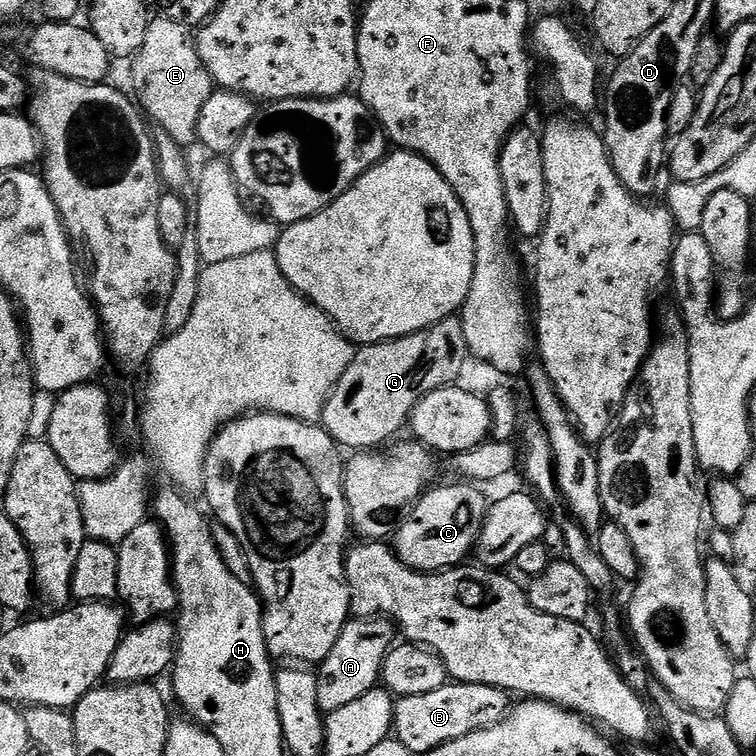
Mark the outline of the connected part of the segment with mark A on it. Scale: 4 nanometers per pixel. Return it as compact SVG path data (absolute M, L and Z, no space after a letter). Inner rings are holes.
M352 618L344 625L334 650L318 666L318 706L321 713L327 714L350 706L362 694L381 683L380 671L386 662L386 654L394 647L398 632L391 620L387 618Z

